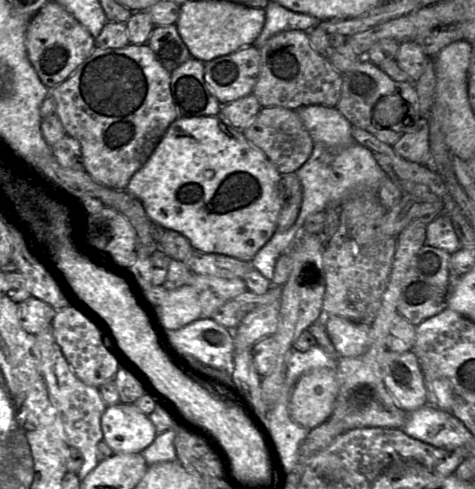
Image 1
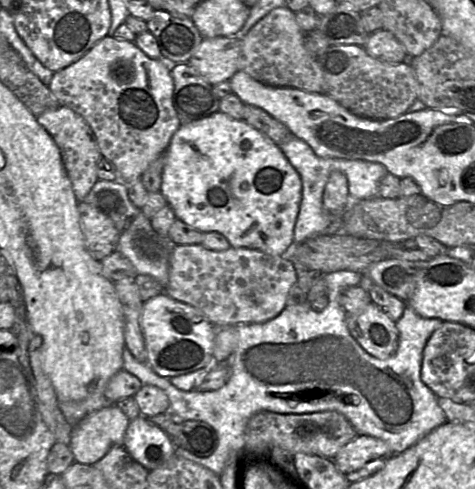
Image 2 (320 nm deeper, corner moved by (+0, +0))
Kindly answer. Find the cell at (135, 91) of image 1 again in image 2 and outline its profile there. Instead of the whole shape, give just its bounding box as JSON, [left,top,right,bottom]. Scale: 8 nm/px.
[49,36,181,185]

